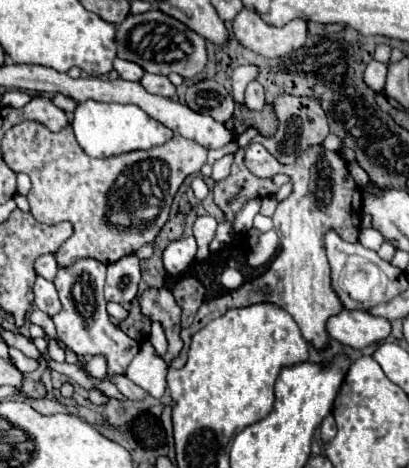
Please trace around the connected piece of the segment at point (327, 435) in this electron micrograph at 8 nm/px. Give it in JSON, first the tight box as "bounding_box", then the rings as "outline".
{"bounding_box":[320,415,336,441],"outline":[[[328,415],[322,425],[320,425],[320,435],[322,435],[322,441],[330,441],[334,435],[336,435],[336,423],[334,423],[334,417]]]}

